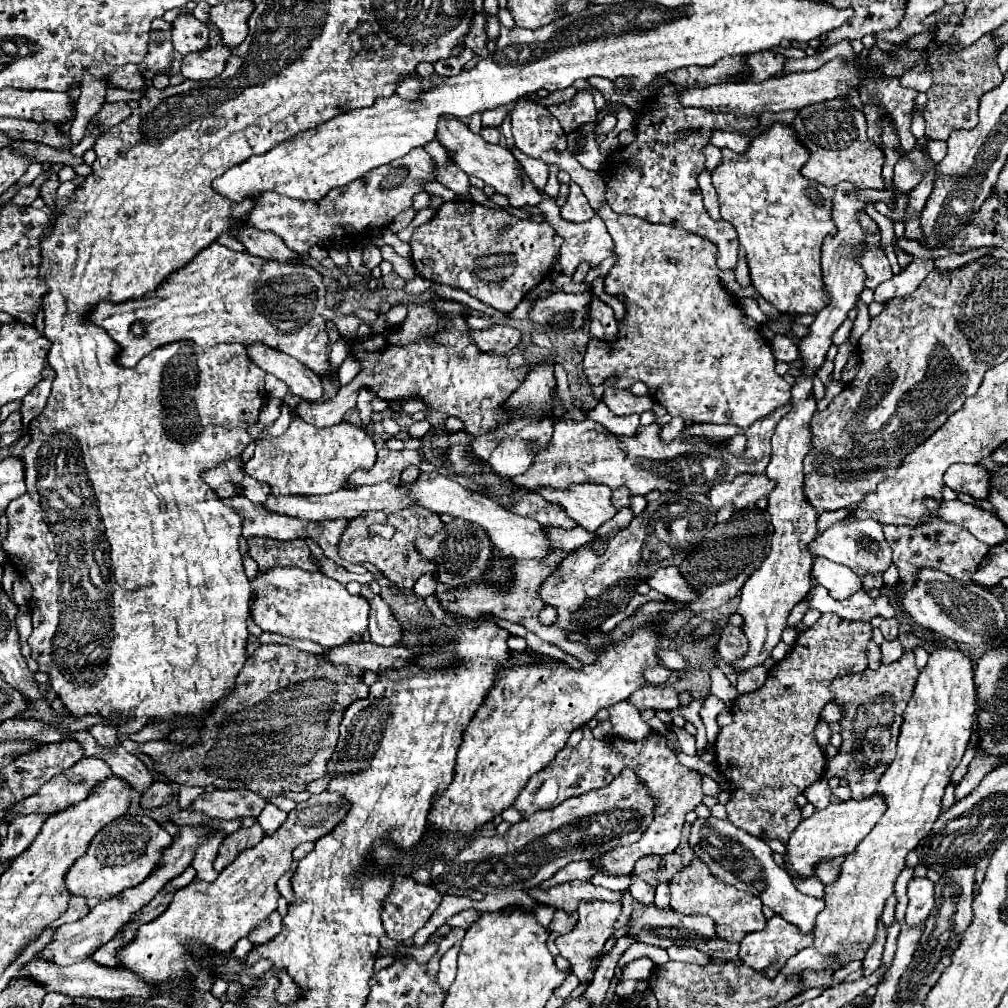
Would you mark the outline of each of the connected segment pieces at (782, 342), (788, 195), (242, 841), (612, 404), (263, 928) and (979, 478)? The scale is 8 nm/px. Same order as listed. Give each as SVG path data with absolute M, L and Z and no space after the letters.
M775 336L771 340L771 348L773 348L773 354L779 362L785 362L785 364L791 364L799 358L799 352L797 352L797 346L787 338L787 336Z
M775 122L769 132L755 138L745 154L723 150L723 164L713 172L713 184L719 196L723 220L735 230L739 244L747 252L751 282L755 290L773 304L781 314L817 314L829 304L829 292L821 278L821 244L827 236L835 236L835 222L831 220L831 206L835 188L827 188L815 180L801 176L801 166L807 162L809 152L795 140L789 124Z
M253 824L251 828L245 828L245 830L237 830L229 836L225 836L221 848L219 848L219 854L217 854L217 860L215 860L215 870L221 872L223 868L227 868L243 850L255 846L257 842L261 842L265 836L263 828L259 824Z
M605 388L603 392L603 402L609 406L609 410L617 416L621 414L643 414L645 410L653 408L651 396L633 396L629 390L615 390L615 388Z
M273 912L271 914L271 921L261 922L251 932L251 936L247 936L247 938L249 938L249 942L251 942L253 946L259 946L259 944L271 940L271 938L273 938L275 934L279 934L279 932L281 932L281 916L279 916L277 912Z
M953 464L945 474L945 484L957 494L963 492L977 500L985 500L989 496L989 478L991 472L983 466Z

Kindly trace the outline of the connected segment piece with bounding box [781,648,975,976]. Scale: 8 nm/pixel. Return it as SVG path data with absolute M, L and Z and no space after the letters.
M941 648L931 652L927 668L919 674L915 692L903 714L897 756L879 780L877 794L885 798L887 810L857 844L853 854L847 854L837 882L825 888L825 908L817 916L813 946L789 958L781 974L795 976L803 970L823 970L827 966L843 968L853 960L863 960L875 940L877 920L885 908L885 900L893 894L893 884L905 866L905 856L931 832L941 814L943 792L973 732L973 714L973 662L959 650Z

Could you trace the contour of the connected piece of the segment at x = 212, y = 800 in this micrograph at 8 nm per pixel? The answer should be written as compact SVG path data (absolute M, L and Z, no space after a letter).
M223 788L199 796L193 802L193 810L201 810L211 818L221 818L221 820L243 820L247 816L259 818L265 804L267 800L263 800L251 790Z

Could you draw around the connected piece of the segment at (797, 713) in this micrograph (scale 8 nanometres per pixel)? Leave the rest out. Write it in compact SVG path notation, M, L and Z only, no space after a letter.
M823 614L807 632L797 638L797 646L791 650L791 654L771 668L763 688L751 694L741 694L735 700L731 706L733 722L721 728L715 740L715 760L719 770L727 776L729 782L741 786L733 792L731 802L725 806L729 822L751 832L753 836L779 838L783 844L789 840L791 830L801 822L801 808L795 804L795 796L803 794L807 786L823 778L827 766L825 752L817 744L813 730L821 720L823 706L835 698L829 688L831 680L857 674L867 668L867 644L871 642L871 632L873 628L869 622L849 622L833 614Z

